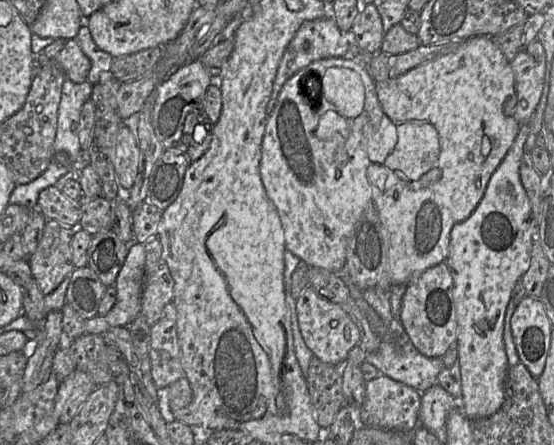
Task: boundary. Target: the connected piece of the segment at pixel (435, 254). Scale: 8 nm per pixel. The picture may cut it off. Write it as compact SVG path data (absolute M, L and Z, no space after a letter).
M474 36L468 39L462 40L460 45L451 53L433 59L429 62L423 63L416 68L408 71L407 73L400 75L398 77L389 78L384 81L375 82L377 97L380 106L384 114L394 123L402 124L406 122L425 122L431 124L437 131L440 140L440 155L438 159L438 168L441 170L441 177L439 180L432 184L421 184L417 181L405 181L398 182L393 187L389 188L385 192L381 192L378 189L373 190L373 203L377 208L382 223L382 237L387 246L388 255L388 267L389 267L389 278L392 285L396 284L408 284L416 276L431 268L437 264L443 263L446 260L448 254L448 247L450 243L450 233L452 227L460 222L468 219L474 212L476 207L482 200L485 190L487 188L488 182L495 172L499 164L502 162L503 158L507 154L508 150L513 145L521 124L512 116L507 116L504 114L504 104L507 98L515 94L515 83L514 74L508 62L493 42L492 37L488 36Z

